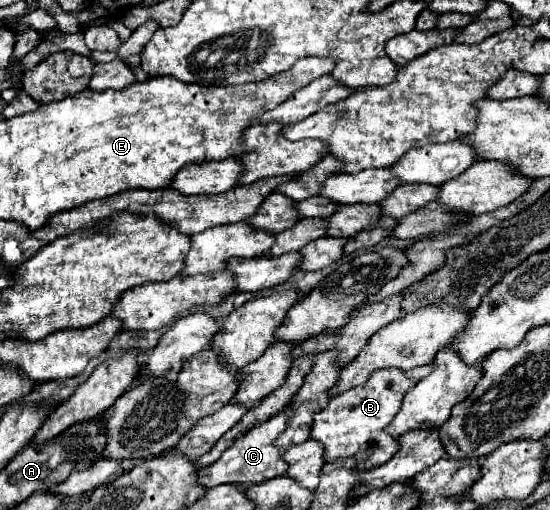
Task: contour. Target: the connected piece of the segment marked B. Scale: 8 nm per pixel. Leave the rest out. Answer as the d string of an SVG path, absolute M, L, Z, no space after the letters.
M378 369L374 371L364 385L348 389L338 397L332 397L328 407L314 415L310 437L324 443L326 461L334 461L338 457L354 457L356 465L362 469L370 469L388 461L398 449L398 437L386 433L386 427L398 413L404 395L414 389L418 381L410 379L402 369Z

